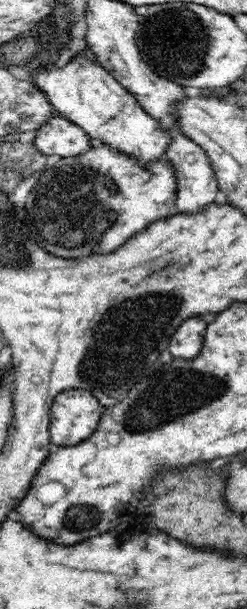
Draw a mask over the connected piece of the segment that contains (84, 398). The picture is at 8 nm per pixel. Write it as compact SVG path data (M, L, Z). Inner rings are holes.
M70 389L54 398L50 410L50 442L56 446L76 446L97 429L105 411L90 391Z

